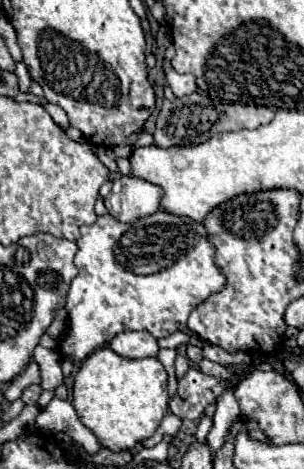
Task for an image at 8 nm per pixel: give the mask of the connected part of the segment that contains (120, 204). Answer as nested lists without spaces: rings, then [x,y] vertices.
[[[118,177],[112,181],[110,195],[104,199],[110,215],[122,223],[134,223],[160,209],[162,187],[138,177]]]

